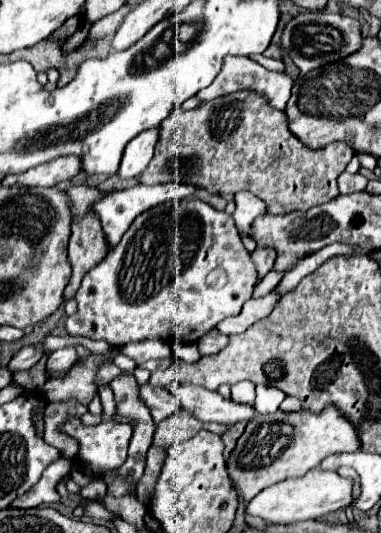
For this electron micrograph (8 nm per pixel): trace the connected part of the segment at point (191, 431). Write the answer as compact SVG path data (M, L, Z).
M182 410L182 414L172 414L170 418L166 418L164 422L160 422L160 424L156 426L152 446L170 448L170 444L180 442L180 440L188 440L188 438L192 438L196 432L200 432L202 428L212 430L212 432L216 432L216 434L222 434L222 432L226 430L226 426L200 422L198 418L194 418L192 414L188 414L186 410Z

